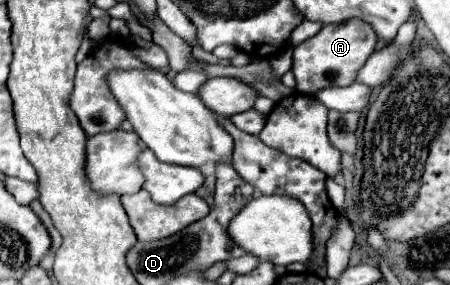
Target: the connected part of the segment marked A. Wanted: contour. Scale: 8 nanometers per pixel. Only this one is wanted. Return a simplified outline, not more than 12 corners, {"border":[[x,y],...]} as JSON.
{"border":[[362,20],[294,48],[300,94],[352,84],[374,52]]}

